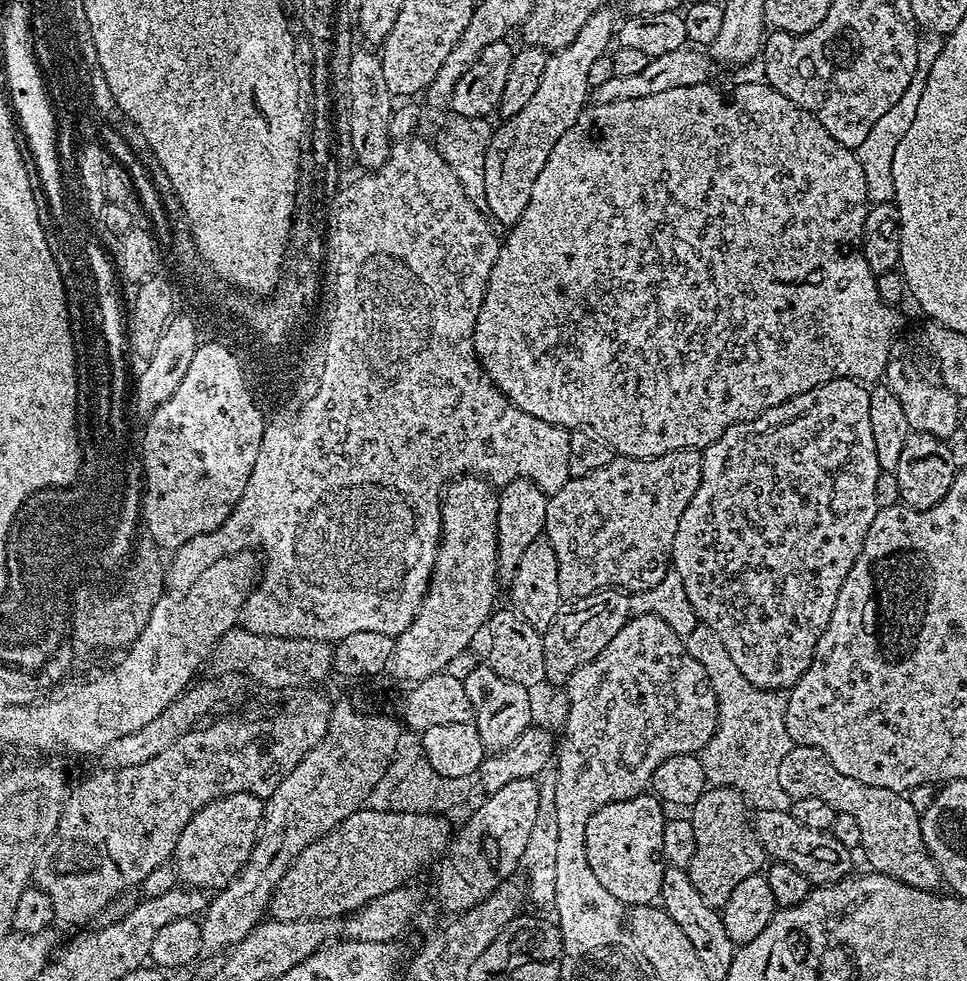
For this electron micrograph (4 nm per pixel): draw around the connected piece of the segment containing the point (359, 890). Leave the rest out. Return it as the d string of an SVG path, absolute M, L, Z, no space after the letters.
M365 806L320 840L310 842L282 874L282 882L272 895L271 919L336 920L357 912L378 894L405 887L407 876L422 871L427 864L435 865L447 853L454 835L446 817L423 811L379 812Z

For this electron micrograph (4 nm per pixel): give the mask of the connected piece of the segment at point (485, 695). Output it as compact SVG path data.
M481 666L471 671L464 680L466 695L470 697L470 706L474 713L474 723L488 754L506 751L517 742L528 728L533 727L532 696L527 688L518 686L518 682L506 682L490 666Z

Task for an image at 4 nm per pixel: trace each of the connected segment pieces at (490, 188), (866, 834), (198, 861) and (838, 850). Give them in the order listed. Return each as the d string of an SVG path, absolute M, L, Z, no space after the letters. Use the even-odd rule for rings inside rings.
M605 6L592 14L570 46L549 55L546 74L542 74L542 83L534 98L530 98L518 114L507 117L501 128L493 131L486 152L486 202L483 207L497 225L511 226L522 218L522 210L526 210L526 202L530 202L530 190L534 190L534 181L538 179L542 166L546 166L554 142L558 142L574 122L578 122L578 114L582 114L589 103L590 66L609 51L610 40L613 41L616 32L616 21L609 10Z
M843 778L837 784L832 784L827 788L827 795L823 797L822 802L831 806L837 813L844 815L849 813L855 820L856 826L860 832L860 840L870 861L869 867L884 875L894 877L904 884L914 885L916 887L933 889L935 864L932 856L929 855L924 845L924 836L921 834L921 813L916 811L914 806L908 800L907 795L896 792L888 787L870 787L864 783L858 782L854 778Z
M234 794L223 796L220 800L210 802L202 810L198 810L186 822L186 830L178 838L178 846L174 853L174 863L177 877L187 887L201 890L219 890L225 888L235 876L244 869L244 864L256 845L256 837L260 835L260 823L264 817L264 801L259 800L254 794Z
M761 809L759 811L756 833L765 855L777 863L794 866L806 877L811 885L831 884L841 880L852 871L852 858L848 847L833 833L807 829L798 822L796 816L785 809Z

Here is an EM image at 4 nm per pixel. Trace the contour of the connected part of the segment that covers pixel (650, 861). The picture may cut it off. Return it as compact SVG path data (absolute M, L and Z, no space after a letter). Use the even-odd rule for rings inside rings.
M641 794L629 800L602 806L586 828L586 858L590 858L590 870L598 877L598 882L614 894L626 906L637 904L656 904L662 890L662 878L666 867L664 855L664 825L666 823L665 805L655 795Z

